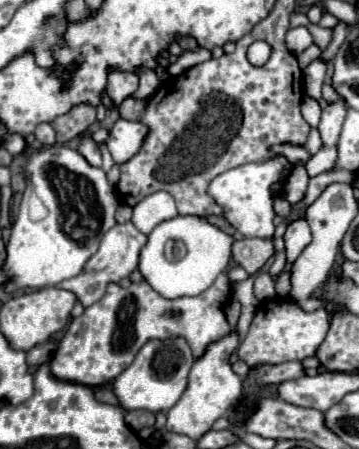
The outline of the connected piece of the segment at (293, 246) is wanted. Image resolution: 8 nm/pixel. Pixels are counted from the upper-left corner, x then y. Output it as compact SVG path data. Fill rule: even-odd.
M297 219L289 223L287 233L285 233L285 251L287 251L287 261L293 263L301 251L311 243L311 231L305 219Z

